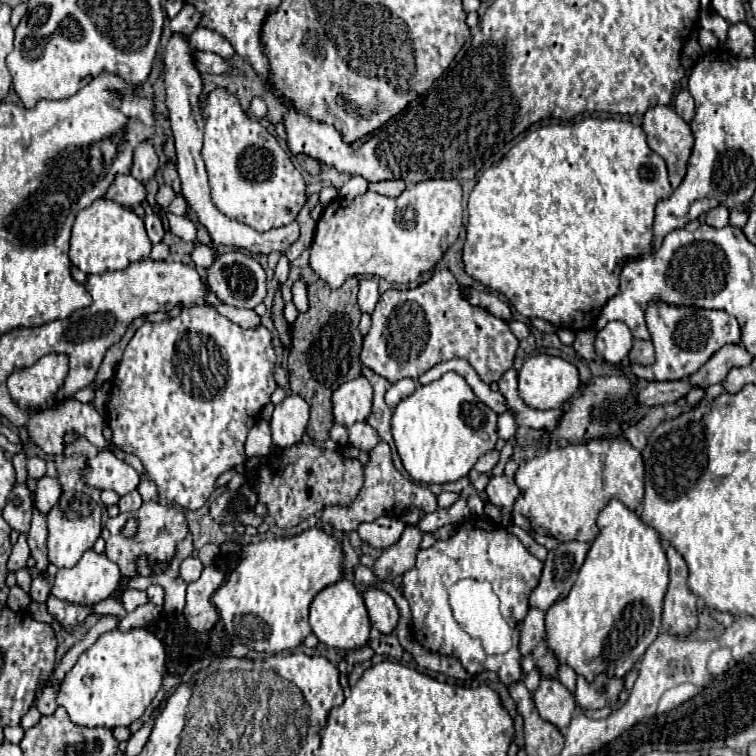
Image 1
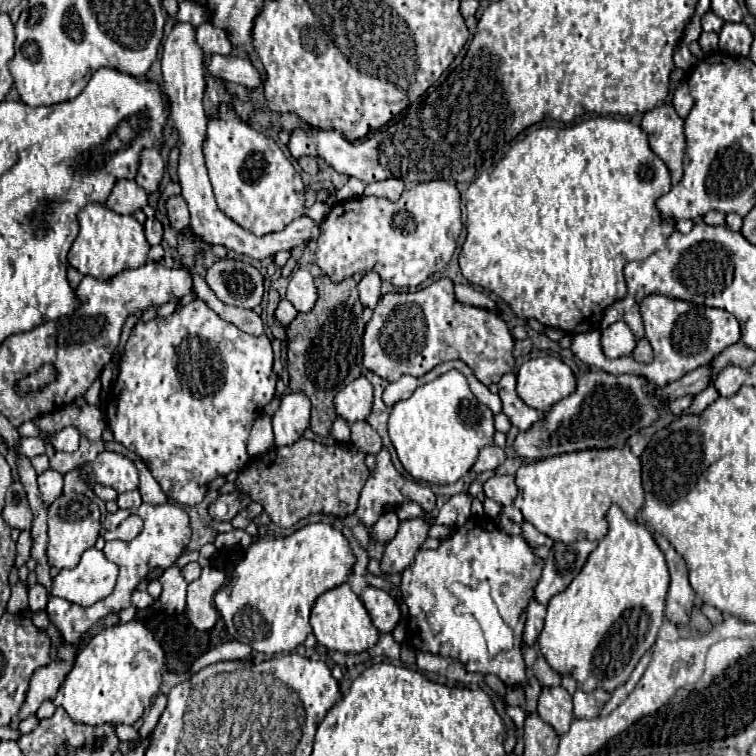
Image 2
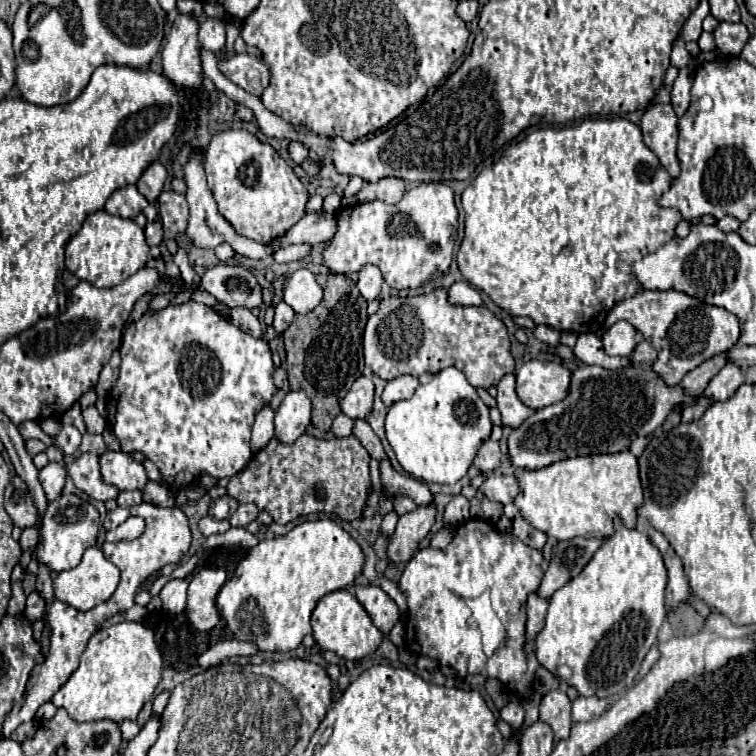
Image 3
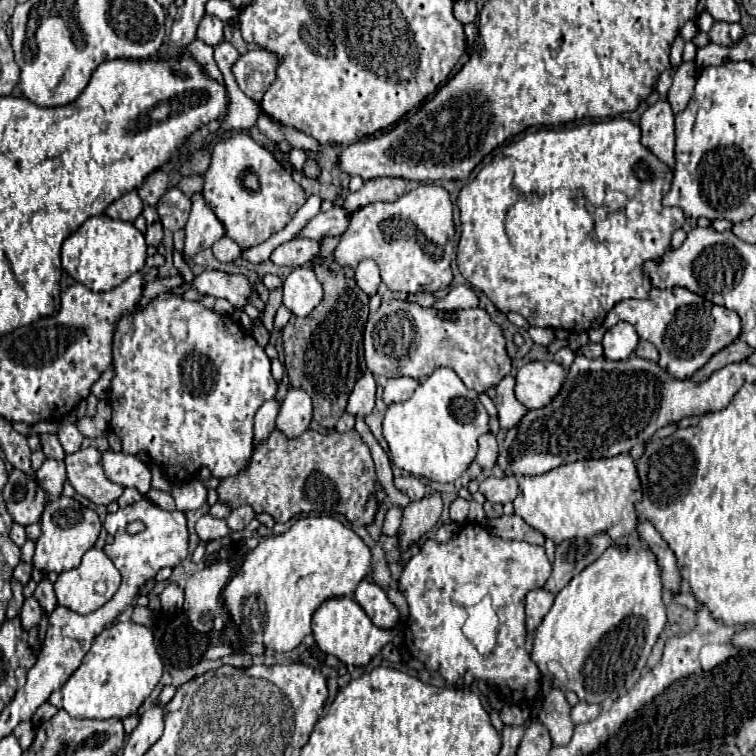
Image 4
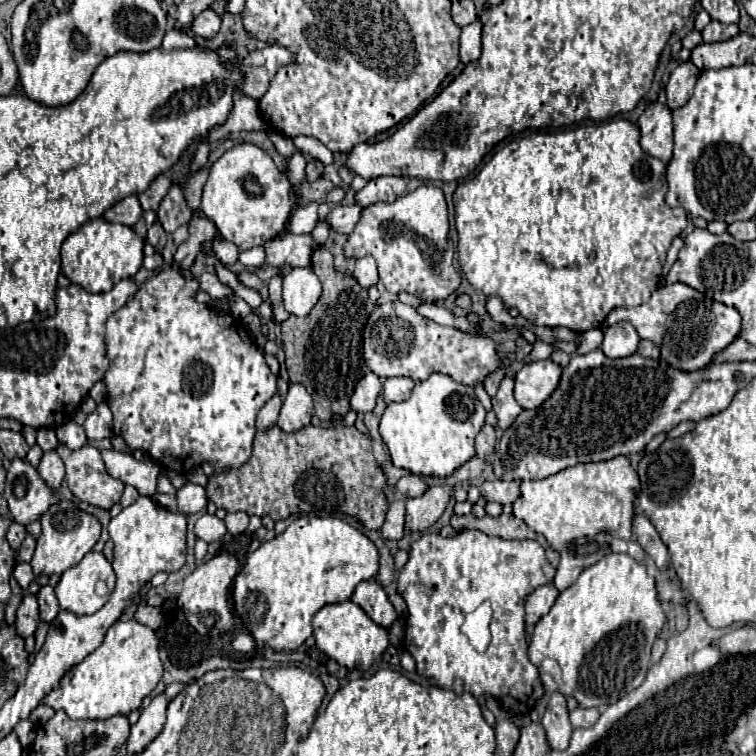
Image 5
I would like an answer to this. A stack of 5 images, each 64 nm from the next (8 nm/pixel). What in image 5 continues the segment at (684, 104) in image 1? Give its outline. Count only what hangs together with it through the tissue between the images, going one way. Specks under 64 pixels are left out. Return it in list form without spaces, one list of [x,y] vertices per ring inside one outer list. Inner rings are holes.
[[[682,62],[676,66],[676,70],[670,74],[670,80],[666,84],[666,96],[668,96],[668,106],[672,110],[682,108],[688,98],[692,96],[694,84],[698,80],[700,70],[692,62]]]

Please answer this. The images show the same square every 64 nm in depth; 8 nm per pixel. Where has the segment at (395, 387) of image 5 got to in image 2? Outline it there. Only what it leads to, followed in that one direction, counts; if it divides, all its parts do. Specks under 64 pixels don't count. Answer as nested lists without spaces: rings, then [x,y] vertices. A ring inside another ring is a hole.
[[[402,376],[400,380],[388,384],[388,388],[384,390],[384,404],[388,408],[392,408],[396,402],[400,400],[406,400],[414,390],[418,388],[418,380],[414,376]]]

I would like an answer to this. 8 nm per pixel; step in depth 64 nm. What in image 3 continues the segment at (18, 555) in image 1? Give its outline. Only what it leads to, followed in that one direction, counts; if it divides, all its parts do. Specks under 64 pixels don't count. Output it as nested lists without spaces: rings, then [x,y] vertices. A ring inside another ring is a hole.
[[[24,528],[20,536],[20,546],[22,550],[34,550],[38,546],[38,530],[36,528]]]

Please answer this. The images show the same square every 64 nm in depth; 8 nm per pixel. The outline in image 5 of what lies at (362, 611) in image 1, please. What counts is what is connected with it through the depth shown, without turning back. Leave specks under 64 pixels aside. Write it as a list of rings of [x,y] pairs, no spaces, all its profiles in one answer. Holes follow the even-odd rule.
[[[352,600],[326,604],[320,608],[312,620],[314,626],[314,638],[316,646],[330,658],[334,658],[340,666],[346,666],[348,670],[360,670],[366,672],[372,662],[388,648],[388,630],[374,624],[366,612]]]

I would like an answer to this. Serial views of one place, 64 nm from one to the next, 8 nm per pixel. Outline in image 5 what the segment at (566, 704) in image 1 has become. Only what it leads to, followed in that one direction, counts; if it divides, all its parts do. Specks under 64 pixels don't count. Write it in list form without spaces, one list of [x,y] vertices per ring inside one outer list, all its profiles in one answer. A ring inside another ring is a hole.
[[[554,692],[550,696],[550,702],[546,706],[546,712],[542,716],[542,726],[548,736],[548,744],[552,750],[566,750],[570,736],[572,736],[572,724],[568,720],[568,708],[566,698],[560,692]]]

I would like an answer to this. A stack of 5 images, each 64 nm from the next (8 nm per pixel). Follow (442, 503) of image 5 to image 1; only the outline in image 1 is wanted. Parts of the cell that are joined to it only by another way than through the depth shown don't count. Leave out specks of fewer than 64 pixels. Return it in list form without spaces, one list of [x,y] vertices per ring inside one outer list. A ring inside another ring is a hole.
[[[406,526],[404,534],[400,536],[400,540],[386,548],[380,558],[376,558],[372,572],[378,580],[390,582],[392,578],[404,574],[406,570],[414,568],[414,560],[420,548],[420,540],[422,540],[422,532],[418,532],[416,526]]]

